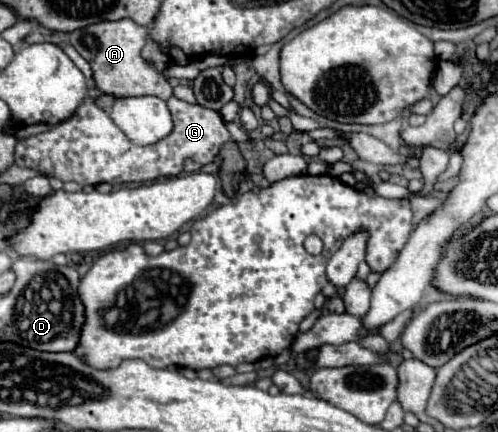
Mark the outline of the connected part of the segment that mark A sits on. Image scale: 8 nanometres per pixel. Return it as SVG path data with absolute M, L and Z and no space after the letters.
M124 18L116 22L90 24L82 30L70 32L68 36L76 52L90 64L94 82L104 94L110 94L116 98L152 94L162 100L168 100L172 96L172 86L168 78L160 70L156 70L150 60L142 58L142 48L146 44L144 40L148 40L148 28L138 26L130 18Z

